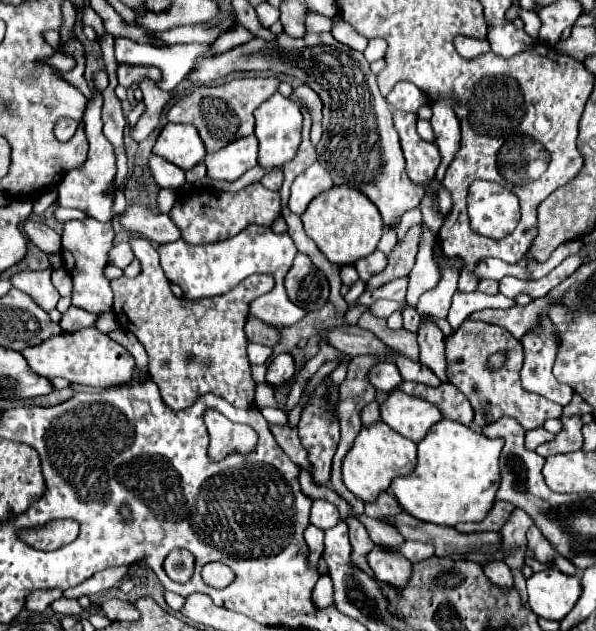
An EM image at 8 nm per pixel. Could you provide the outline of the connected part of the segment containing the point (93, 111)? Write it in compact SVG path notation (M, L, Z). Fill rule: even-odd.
M97 93L93 97L93 101L89 101L87 105L87 111L85 111L85 135L89 144L89 159L85 161L83 169L79 167L77 171L69 171L59 187L57 187L57 193L59 193L59 205L61 207L75 207L75 209L81 209L85 211L89 217L97 219L97 221L111 221L113 219L113 199L109 195L109 187L111 187L111 181L115 177L115 155L113 155L113 147L111 143L105 139L103 135L103 123L101 123L101 105L103 105L103 99L101 95Z

